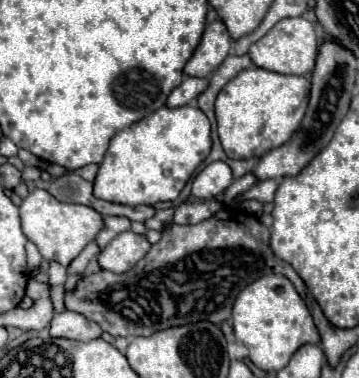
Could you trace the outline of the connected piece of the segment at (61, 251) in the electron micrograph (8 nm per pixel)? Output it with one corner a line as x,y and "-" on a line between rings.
33,189
19,207
21,227
29,241
33,241
39,249
39,253
47,261
57,261
63,267
67,267
83,249
87,243
95,241
95,235
103,229
103,217
87,207
87,205
75,205
75,203
61,203
45,189

